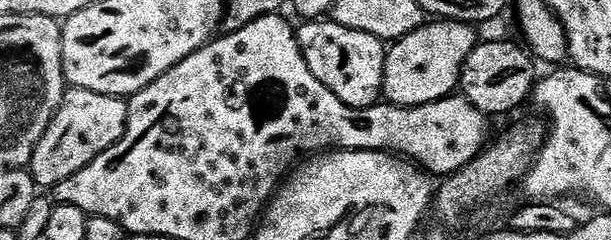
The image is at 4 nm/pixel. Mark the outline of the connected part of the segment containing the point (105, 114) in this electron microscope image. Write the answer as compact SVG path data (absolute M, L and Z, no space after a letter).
M69 88L58 111L52 116L46 135L34 147L30 172L41 190L48 191L70 179L82 167L94 163L102 151L110 151L128 126L128 101L122 97L102 95L98 91Z

